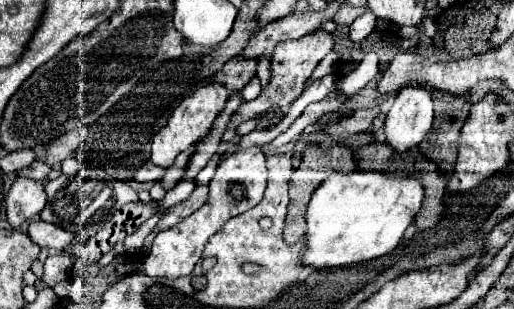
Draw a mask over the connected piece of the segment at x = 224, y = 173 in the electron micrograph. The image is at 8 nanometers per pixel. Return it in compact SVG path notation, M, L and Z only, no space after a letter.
M258 147L250 149L238 149L236 153L228 155L220 161L216 169L216 177L210 181L210 195L208 201L194 211L190 217L180 221L178 225L160 231L154 237L150 255L144 259L144 273L150 277L186 277L194 271L194 265L198 263L202 249L206 241L232 217L256 207L262 201L264 189L268 181L268 169L266 169L266 155Z

